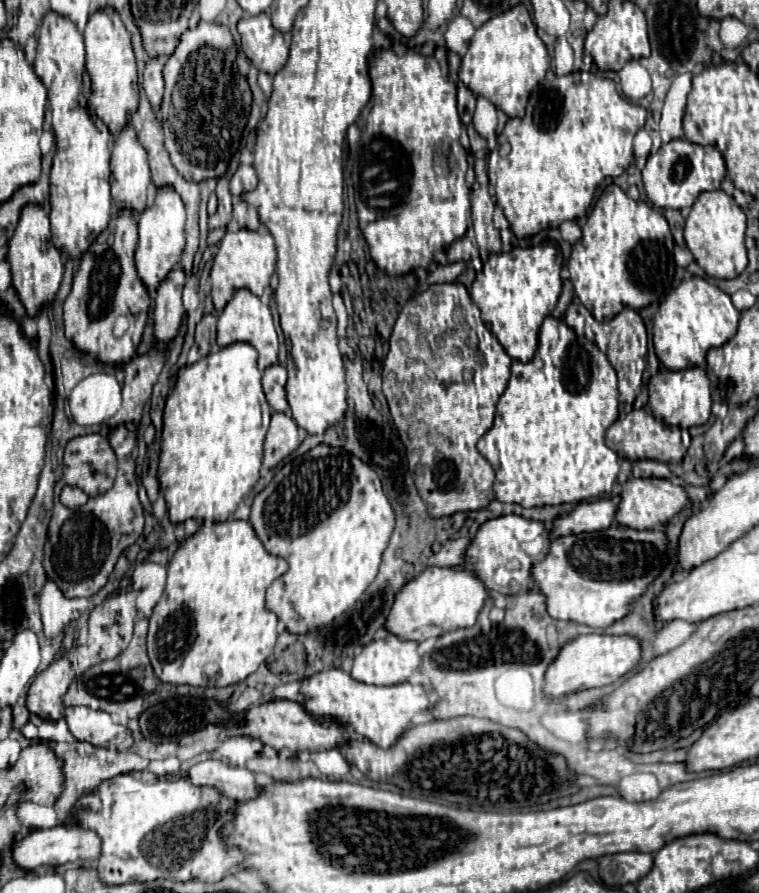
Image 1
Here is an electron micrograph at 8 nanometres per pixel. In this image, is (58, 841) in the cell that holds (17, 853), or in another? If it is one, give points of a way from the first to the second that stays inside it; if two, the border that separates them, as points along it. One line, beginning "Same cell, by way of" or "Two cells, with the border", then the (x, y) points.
Same cell, by way of (55, 839)

